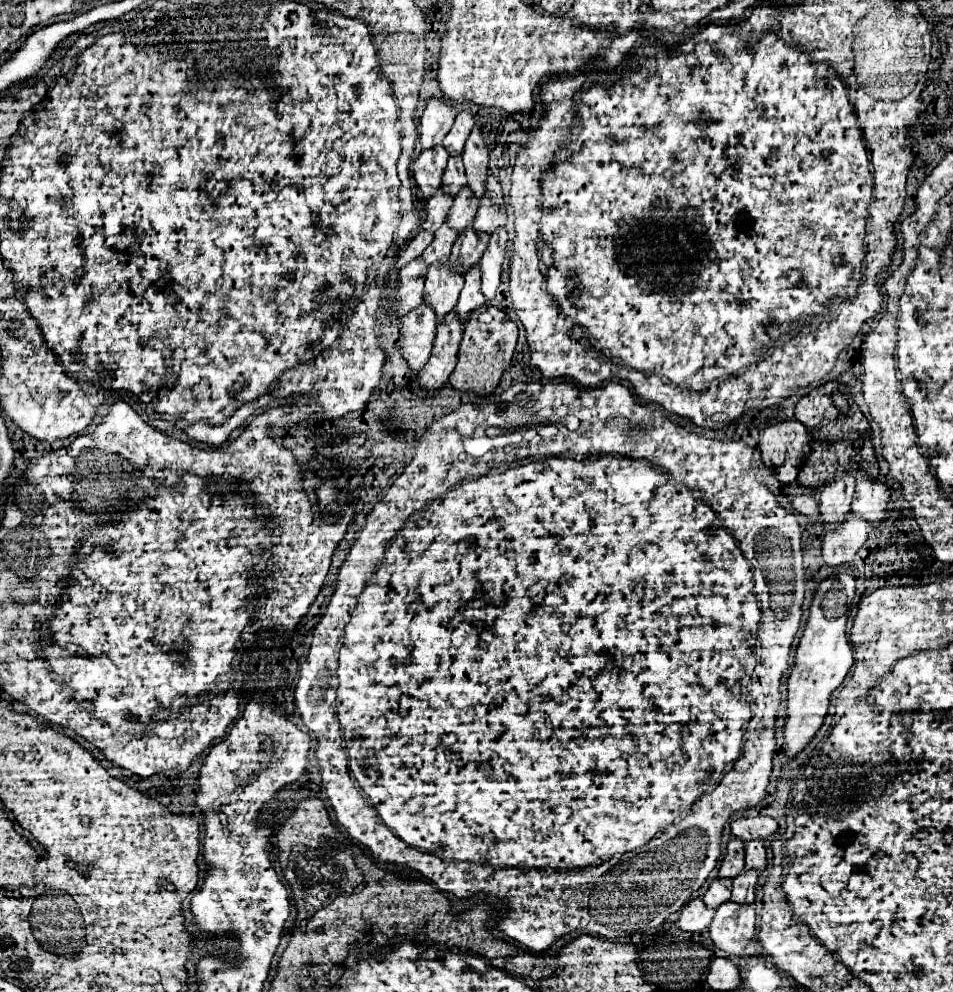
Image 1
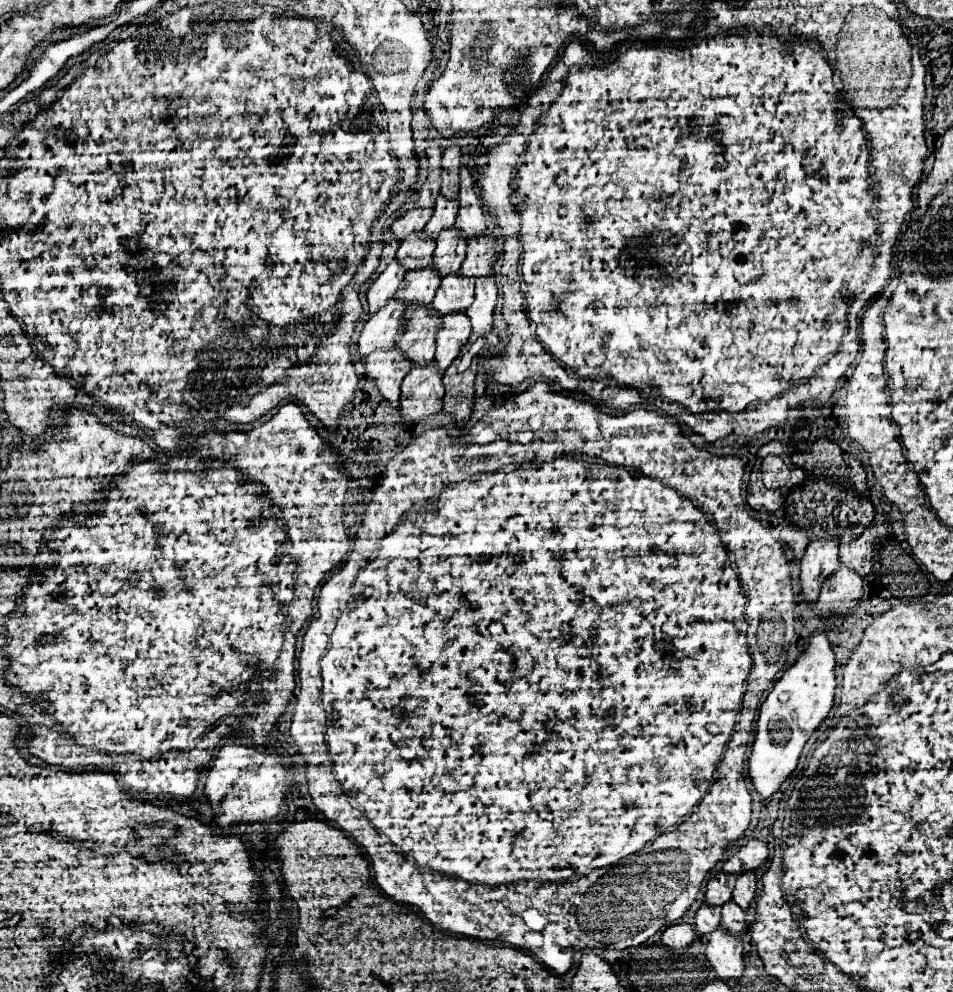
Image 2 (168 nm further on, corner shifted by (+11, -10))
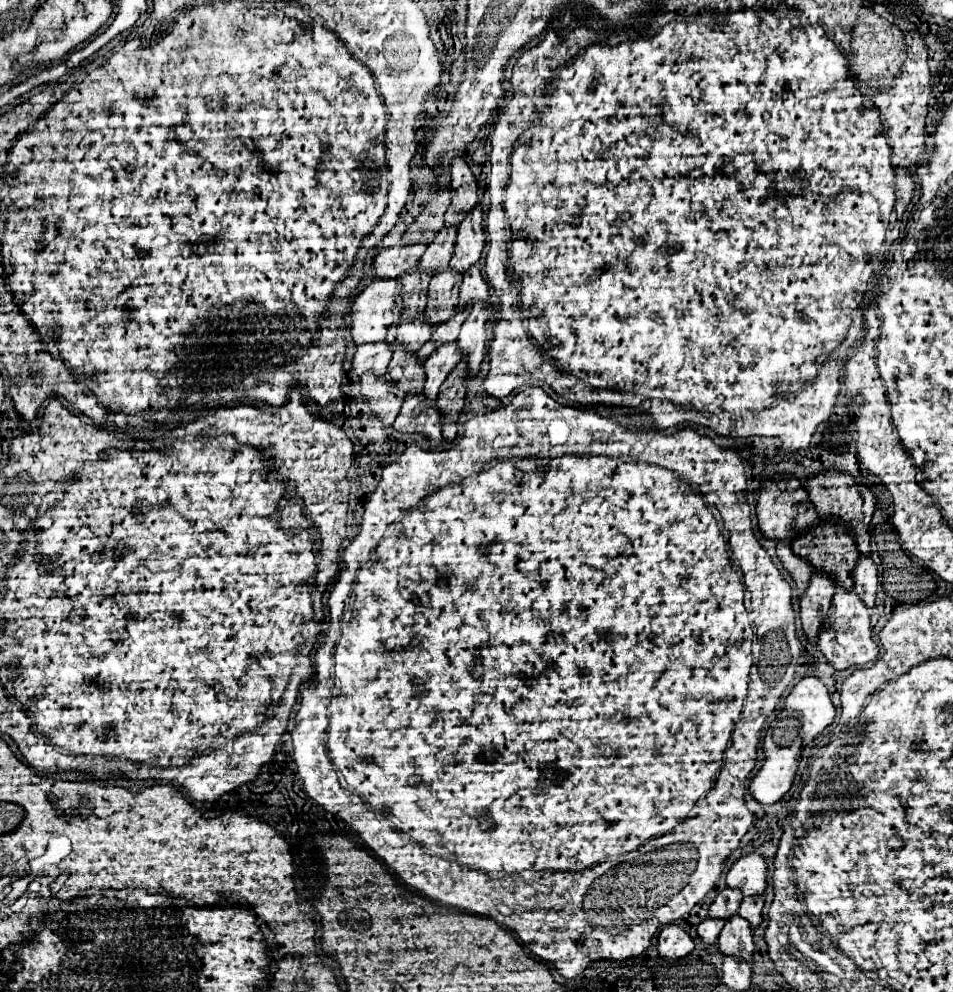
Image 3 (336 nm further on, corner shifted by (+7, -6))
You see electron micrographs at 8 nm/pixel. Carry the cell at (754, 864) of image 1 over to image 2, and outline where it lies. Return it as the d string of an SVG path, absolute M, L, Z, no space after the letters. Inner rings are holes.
M743 873L741 877L737 877L737 885L735 885L735 891L733 891L733 901L737 905L741 905L741 909L749 909L753 897L755 897L755 875L753 873Z

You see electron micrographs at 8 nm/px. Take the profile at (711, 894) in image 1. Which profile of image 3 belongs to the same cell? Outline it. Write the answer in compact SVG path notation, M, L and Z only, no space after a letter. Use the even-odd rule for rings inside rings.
M707 917L705 921L699 923L697 927L697 935L707 943L707 945L713 945L721 933L721 925L725 925L723 919L713 919L713 917Z

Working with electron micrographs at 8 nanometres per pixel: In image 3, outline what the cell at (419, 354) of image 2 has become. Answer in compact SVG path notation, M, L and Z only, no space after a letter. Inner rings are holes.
M397 347L385 377L387 381L395 381L397 385L401 385L405 393L413 393L417 389L423 389L425 385L425 367L423 361L417 359L417 353Z

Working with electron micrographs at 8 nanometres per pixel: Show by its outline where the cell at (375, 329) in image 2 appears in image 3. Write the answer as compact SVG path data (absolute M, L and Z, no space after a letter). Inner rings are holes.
M387 341L357 345L357 353L353 357L353 371L357 375L363 375L365 371L385 375L385 369L391 361L391 355L393 355L393 345Z

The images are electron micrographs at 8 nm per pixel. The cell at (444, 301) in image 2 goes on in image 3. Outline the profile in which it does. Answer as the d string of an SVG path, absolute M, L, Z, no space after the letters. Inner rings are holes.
M471 305L463 307L461 311L455 311L455 313L451 315L449 321L443 321L443 323L435 325L435 327L433 327L433 333L431 333L431 341L425 343L425 345L417 351L419 357L425 359L425 357L427 357L433 349L437 349L439 345L449 343L449 341L457 341L457 337L459 337L459 329L461 329L463 321L469 317L469 313L471 313Z

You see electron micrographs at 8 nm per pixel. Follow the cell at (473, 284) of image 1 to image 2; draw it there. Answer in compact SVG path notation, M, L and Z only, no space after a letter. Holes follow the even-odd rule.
M451 313L449 317L443 317L443 327L437 333L437 351L435 361L441 373L453 363L455 357L459 357L461 347L471 337L471 325L469 317L465 313Z

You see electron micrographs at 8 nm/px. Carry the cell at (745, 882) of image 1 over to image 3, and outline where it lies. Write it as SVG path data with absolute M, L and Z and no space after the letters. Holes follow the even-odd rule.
M741 915L729 917L719 935L717 945L725 955L739 955L745 961L751 961L755 945L753 945L753 929L749 921L745 921Z

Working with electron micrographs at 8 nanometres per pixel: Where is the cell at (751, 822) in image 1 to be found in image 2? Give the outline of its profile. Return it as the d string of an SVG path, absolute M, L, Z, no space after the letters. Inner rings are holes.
M749 839L743 847L739 847L725 863L723 871L741 875L745 871L755 871L767 861L767 845L759 839Z

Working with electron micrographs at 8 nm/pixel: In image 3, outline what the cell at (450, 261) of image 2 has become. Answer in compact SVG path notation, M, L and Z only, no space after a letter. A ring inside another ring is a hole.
M449 267L431 277L429 293L427 293L427 309L425 309L429 323L447 321L451 313L455 313L461 281L463 281L463 273L453 271Z

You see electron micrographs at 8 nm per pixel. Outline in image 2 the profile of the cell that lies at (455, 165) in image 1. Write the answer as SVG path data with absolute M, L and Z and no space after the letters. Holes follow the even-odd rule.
M439 195L437 205L435 205L435 211L433 211L433 217L425 225L425 237L437 239L441 231L449 229L455 223L457 209L459 209L459 203L457 201L449 201L443 195Z

